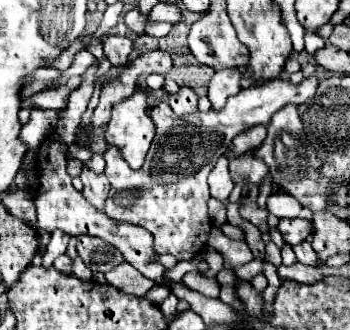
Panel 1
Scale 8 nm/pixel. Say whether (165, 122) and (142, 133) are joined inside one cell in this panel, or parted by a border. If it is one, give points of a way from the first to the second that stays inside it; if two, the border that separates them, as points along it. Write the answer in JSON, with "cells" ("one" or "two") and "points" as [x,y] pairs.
{"cells":"two","points":[[107,146],[118,148],[125,163],[130,168],[139,170],[144,165],[148,150],[156,135],[155,124],[150,115],[150,108]]}

